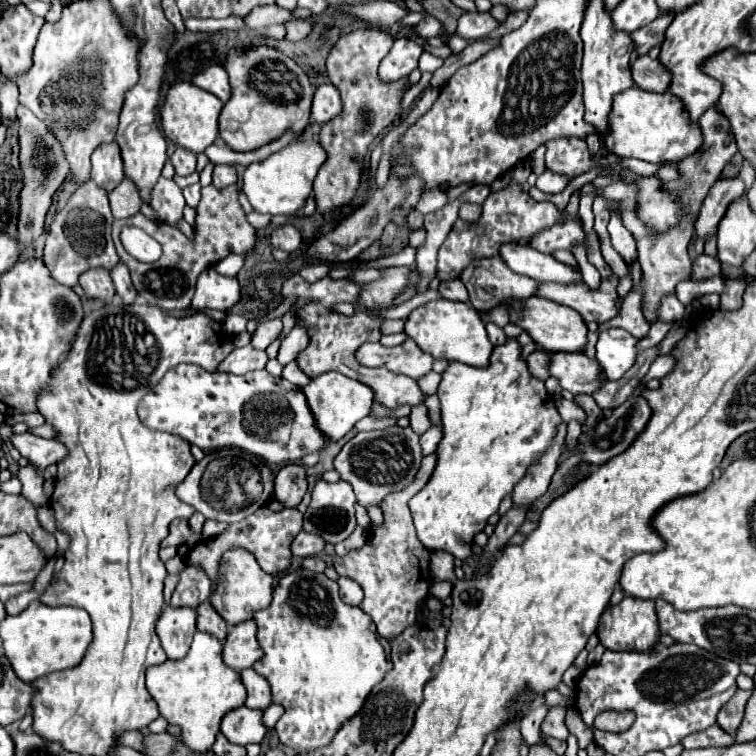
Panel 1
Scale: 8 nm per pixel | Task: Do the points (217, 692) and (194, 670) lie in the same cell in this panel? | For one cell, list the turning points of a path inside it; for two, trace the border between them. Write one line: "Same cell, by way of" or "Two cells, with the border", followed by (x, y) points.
Same cell, by way of (197, 689)

